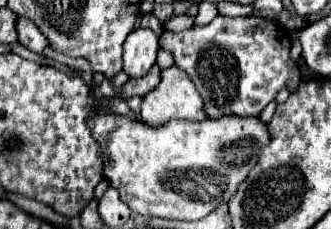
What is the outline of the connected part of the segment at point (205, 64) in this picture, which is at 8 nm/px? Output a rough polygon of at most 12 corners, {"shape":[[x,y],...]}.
{"shape":[[275,20],[161,34],[207,118],[259,116],[301,72]]}

